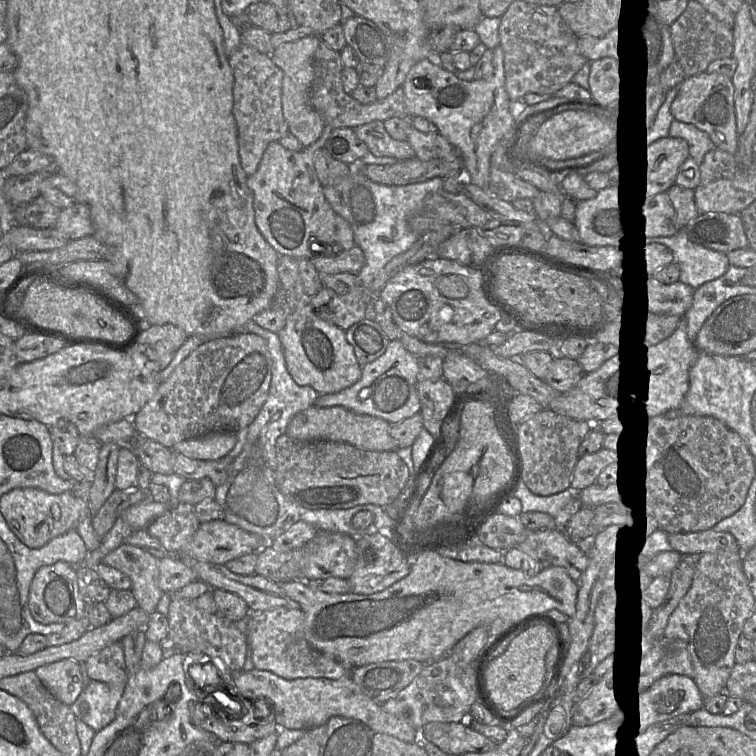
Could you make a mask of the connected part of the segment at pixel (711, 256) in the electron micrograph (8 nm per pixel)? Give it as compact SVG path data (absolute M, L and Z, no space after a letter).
M684 229L673 236L655 238L645 244L670 247L680 268L680 282L694 289L721 277L729 266L726 254L694 244Z

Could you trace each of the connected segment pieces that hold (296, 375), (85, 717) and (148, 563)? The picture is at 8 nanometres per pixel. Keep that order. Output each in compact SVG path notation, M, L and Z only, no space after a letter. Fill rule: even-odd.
M309 302L287 317L278 337L287 369L300 386L311 386L318 394L333 394L354 385L361 378L361 366L346 340L345 331L320 319Z
M91 680L84 687L77 700L70 705L70 709L76 718L98 732L115 719L116 709L125 685L108 685ZM82 702L85 702L88 706L88 710L83 713L80 710Z
M122 543L108 553L102 563L127 575L137 606L148 615L157 610L164 592L159 587L159 559L148 551Z

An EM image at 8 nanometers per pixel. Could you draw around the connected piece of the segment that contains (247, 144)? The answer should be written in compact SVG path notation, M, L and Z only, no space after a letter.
M243 44L229 57L229 64L234 76L232 111L237 126L238 154L248 177L257 171L268 144L278 142L289 133L281 101L283 72L269 54Z

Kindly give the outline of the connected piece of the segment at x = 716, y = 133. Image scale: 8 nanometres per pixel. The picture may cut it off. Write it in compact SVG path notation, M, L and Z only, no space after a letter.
M708 71L686 78L679 87L672 113L676 120L691 123L707 133L716 148L735 153L740 135L737 132L734 86L731 78Z

